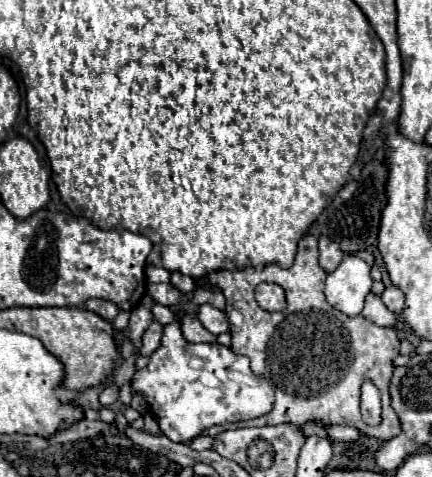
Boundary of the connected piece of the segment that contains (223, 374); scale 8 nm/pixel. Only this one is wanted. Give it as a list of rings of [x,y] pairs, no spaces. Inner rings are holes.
[[[174,323],[164,325],[164,337],[162,345],[152,353],[150,363],[134,373],[132,389],[140,391],[144,399],[150,405],[150,411],[158,419],[160,431],[176,441],[176,443],[188,443],[194,437],[198,437],[202,431],[210,429],[212,425],[224,425],[224,423],[236,423],[236,421],[248,421],[266,415],[272,411],[272,385],[262,375],[254,375],[250,369],[250,361],[242,355],[236,355],[230,351],[230,347],[218,345],[218,343],[186,343],[182,337],[180,327],[174,329]],[[200,357],[206,365],[200,369],[192,369],[189,363],[192,359]]]

